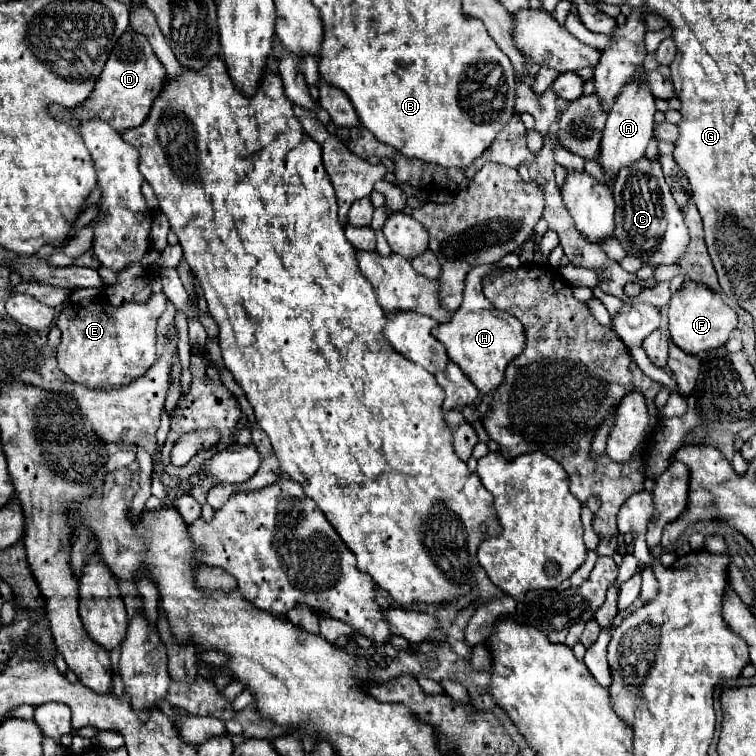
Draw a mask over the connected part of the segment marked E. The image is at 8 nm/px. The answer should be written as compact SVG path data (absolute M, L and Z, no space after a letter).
M153 293L151 303L131 303L114 307L109 303L93 302L87 306L69 307L57 317L57 327L61 329L61 345L57 347L59 369L71 379L89 389L111 389L133 383L137 377L145 375L155 363L155 325L165 311L165 295Z

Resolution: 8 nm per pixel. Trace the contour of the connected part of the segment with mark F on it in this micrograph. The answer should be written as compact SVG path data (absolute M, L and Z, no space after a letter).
M685 281L671 295L667 325L669 325L669 335L673 343L681 347L685 353L697 355L701 351L717 349L727 343L733 329L737 327L737 313L729 305L725 305L723 299L715 291L711 291L707 285L697 281Z

